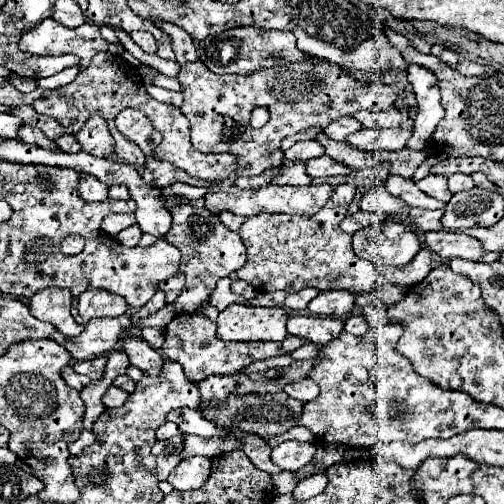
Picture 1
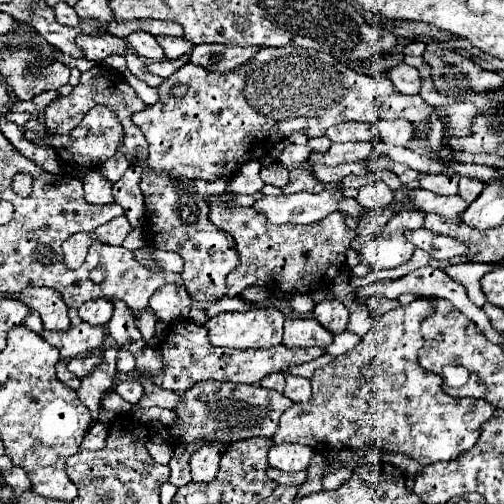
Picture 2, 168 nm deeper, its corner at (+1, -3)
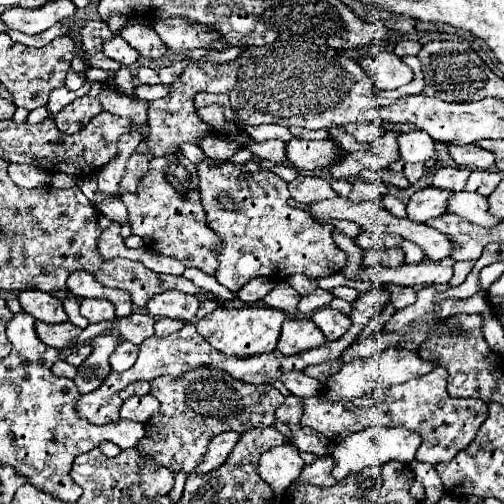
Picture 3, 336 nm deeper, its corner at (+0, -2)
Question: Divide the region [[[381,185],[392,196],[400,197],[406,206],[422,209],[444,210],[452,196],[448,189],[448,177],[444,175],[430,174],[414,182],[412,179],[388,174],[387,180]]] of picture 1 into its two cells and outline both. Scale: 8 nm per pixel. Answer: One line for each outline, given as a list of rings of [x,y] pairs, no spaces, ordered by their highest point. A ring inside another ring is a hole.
[[[388,174],[387,180],[382,182],[381,185],[387,192],[391,193],[392,196],[400,197],[400,200],[403,200],[406,206],[430,210],[444,210],[445,208],[445,203],[423,193],[421,189],[418,189],[412,179]]]
[[[430,174],[424,179],[416,181],[415,185],[429,197],[434,197],[445,204],[451,199],[452,193],[448,189],[448,177],[444,175]]]

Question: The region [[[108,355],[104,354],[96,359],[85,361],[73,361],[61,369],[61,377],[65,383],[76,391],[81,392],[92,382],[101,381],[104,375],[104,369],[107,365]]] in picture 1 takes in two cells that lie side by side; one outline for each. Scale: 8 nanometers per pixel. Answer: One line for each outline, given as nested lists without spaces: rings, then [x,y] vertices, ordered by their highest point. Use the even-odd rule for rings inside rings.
[[[104,354],[96,359],[85,361],[73,361],[73,369],[80,375],[86,375],[91,378],[91,382],[101,381],[104,375],[104,369],[107,365],[108,355]]]
[[[72,363],[66,365],[61,369],[61,377],[65,380],[65,383],[76,391],[81,392],[82,389],[87,388],[87,385],[90,385],[91,378],[88,378],[86,375],[80,375],[73,369]]]

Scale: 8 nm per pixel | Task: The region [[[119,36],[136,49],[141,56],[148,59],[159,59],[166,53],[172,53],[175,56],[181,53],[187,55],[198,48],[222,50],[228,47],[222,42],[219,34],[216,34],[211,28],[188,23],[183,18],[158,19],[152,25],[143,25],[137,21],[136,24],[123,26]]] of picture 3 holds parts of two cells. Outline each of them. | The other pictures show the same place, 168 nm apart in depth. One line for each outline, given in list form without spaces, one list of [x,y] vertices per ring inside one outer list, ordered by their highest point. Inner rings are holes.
[[[183,18],[158,19],[152,26],[167,47],[168,53],[175,56],[181,53],[187,55],[198,48],[222,50],[228,47],[211,28],[188,23]]]
[[[137,21],[136,24],[123,26],[119,36],[145,58],[159,59],[168,53],[167,47],[152,25],[143,25]]]

